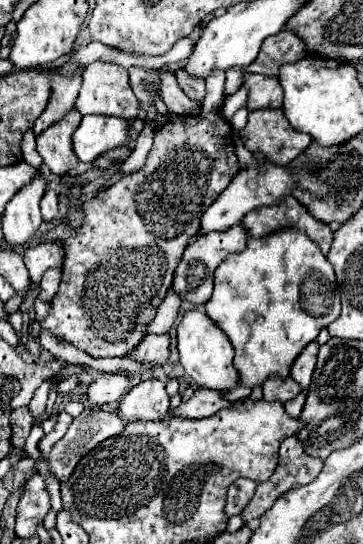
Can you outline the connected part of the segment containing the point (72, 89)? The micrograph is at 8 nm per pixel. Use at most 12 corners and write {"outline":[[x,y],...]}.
{"outline":[[82,75],[50,77],[48,107],[34,123],[42,133],[74,107]]}

